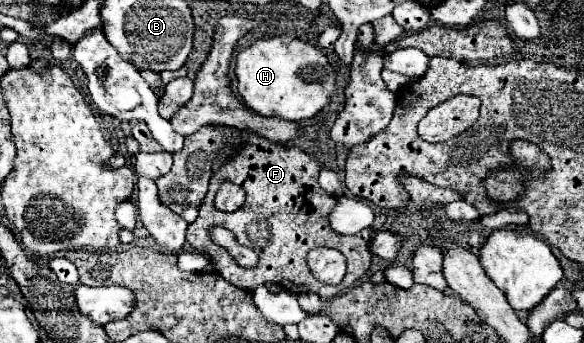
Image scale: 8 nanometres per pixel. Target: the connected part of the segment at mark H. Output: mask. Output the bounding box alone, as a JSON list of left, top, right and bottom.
[236,35,336,121]

